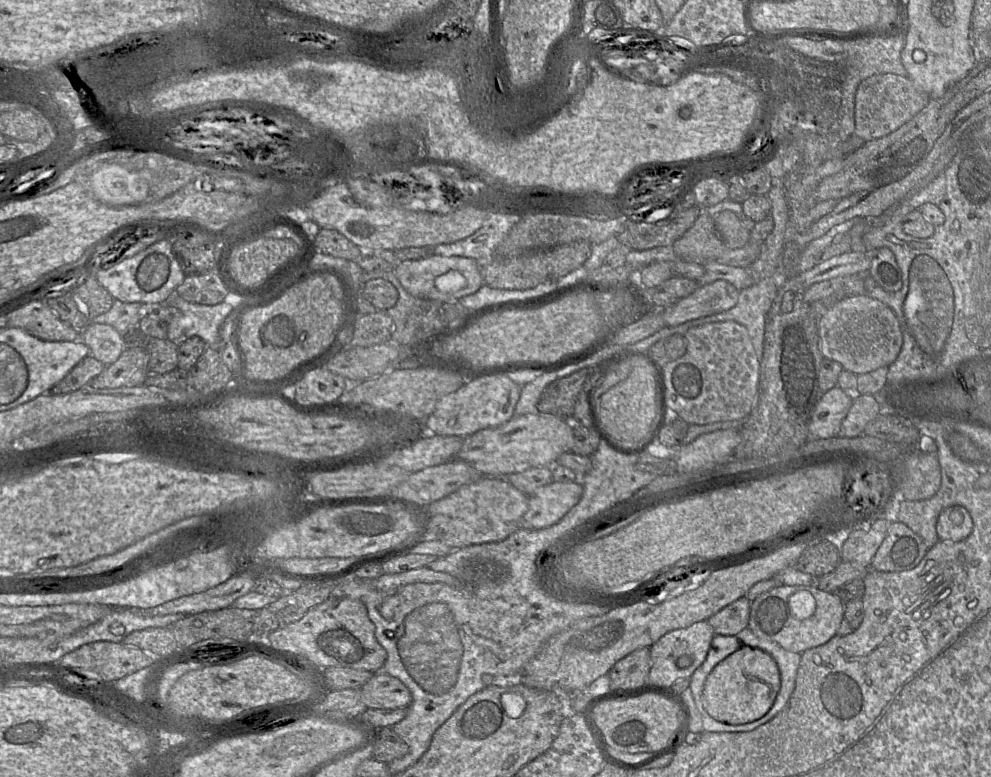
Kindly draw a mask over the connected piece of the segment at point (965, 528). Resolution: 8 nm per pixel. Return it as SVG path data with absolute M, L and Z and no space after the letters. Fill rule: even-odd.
M950 506L940 513L936 524L941 541L961 541L973 530L973 520L963 506Z

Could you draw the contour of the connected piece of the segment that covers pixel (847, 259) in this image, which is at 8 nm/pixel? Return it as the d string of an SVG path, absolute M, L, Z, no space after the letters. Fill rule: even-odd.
M876 250L865 252L849 251L825 260L805 272L799 274L804 290L814 283L850 276L857 273L869 273Z

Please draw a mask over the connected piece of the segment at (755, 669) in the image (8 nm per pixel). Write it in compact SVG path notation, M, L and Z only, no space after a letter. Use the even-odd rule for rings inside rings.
M742 646L710 672L704 684L702 704L706 712L719 722L746 724L768 713L780 687L780 672L774 658L759 648Z

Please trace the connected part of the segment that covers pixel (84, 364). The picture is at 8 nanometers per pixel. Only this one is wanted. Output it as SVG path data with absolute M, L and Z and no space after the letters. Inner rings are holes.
M92 355L83 358L72 370L51 389L52 394L67 394L89 384L95 377L100 375L105 365Z

